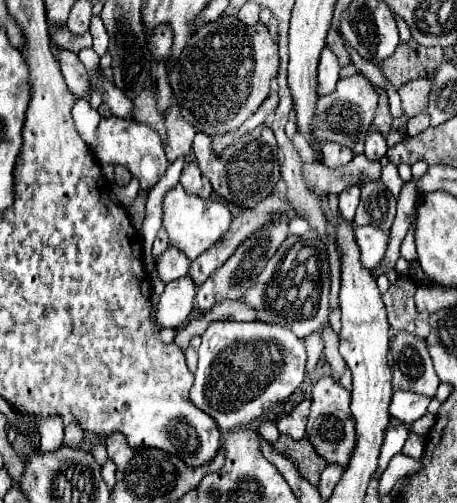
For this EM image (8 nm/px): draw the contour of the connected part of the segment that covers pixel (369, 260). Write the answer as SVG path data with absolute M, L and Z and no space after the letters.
M355 229L355 239L361 249L361 261L367 269L373 269L387 253L389 231L383 229Z

